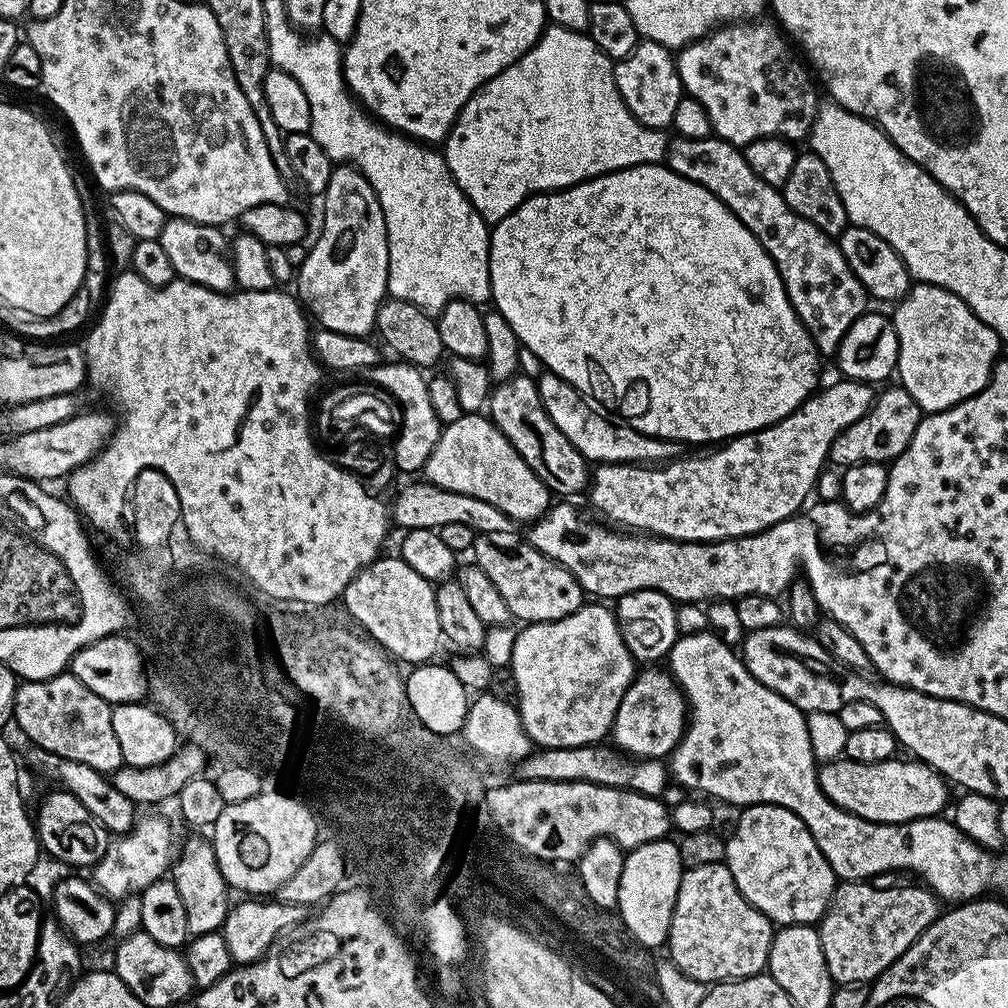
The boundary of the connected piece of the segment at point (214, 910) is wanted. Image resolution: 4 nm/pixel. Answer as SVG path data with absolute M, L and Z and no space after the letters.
M192 834L188 841L183 841L182 855L173 863L170 878L178 887L182 897L182 906L186 911L186 924L191 937L219 931L227 918L230 909L230 895L224 876L216 861L216 851L212 849L211 839L204 840L200 834Z

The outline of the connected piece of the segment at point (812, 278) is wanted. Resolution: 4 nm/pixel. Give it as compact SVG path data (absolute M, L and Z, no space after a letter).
M685 136L668 141L668 167L679 176L698 182L714 194L758 238L758 242L776 263L786 294L816 344L817 352L835 354L846 330L870 304L862 282L850 270L839 243L827 236L814 222L802 218L784 201L781 189L770 186L746 166L743 151L719 138L691 140Z

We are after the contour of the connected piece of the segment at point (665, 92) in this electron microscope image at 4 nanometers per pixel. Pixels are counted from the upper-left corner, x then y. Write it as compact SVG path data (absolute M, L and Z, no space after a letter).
M641 39L639 44L634 46L634 50L626 58L615 61L614 78L622 98L626 102L628 109L638 118L640 124L647 128L667 129L674 118L674 110L678 110L678 102L681 96L685 95L683 86L680 84L680 75L676 69L676 56L669 49L663 48L658 42Z

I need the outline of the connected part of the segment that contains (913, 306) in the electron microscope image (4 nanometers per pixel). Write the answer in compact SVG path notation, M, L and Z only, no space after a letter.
M916 282L895 308L896 313L891 313L890 319L898 334L896 372L900 376L899 383L911 394L914 402L918 402L921 413L945 412L984 389L998 363L996 355L1000 352L1002 341L993 328L975 316L962 298L942 286Z

